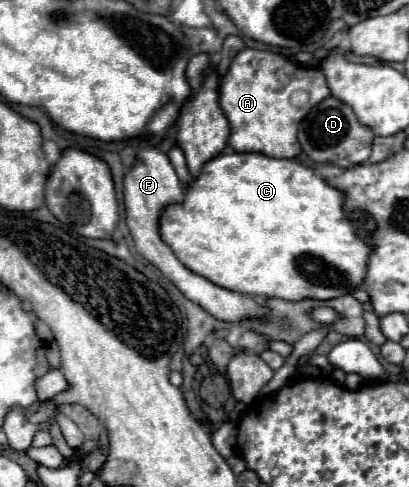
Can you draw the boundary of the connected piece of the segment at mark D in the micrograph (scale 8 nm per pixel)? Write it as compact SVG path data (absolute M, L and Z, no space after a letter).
M328 97L322 103L318 103L300 123L298 141L302 145L302 151L316 163L332 163L342 169L348 165L364 165L370 157L370 147L374 141L374 133L370 127L362 125L350 105L342 103L340 99Z

